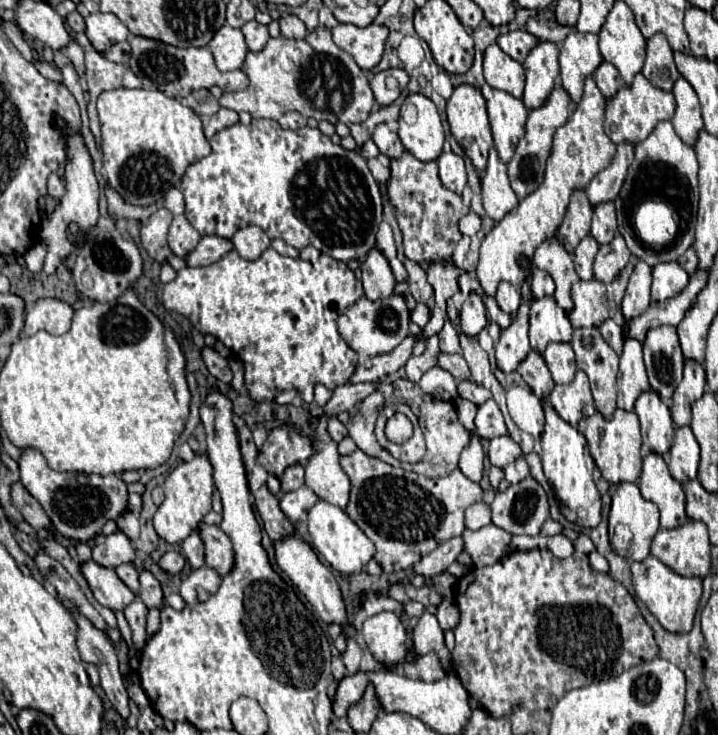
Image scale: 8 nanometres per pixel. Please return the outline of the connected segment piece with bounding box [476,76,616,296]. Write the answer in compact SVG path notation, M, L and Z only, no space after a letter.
M588 76L584 84L582 100L576 104L566 124L560 126L554 134L554 146L548 158L544 182L540 184L538 190L528 194L514 210L510 210L486 234L480 246L480 262L476 268L476 278L486 294L494 296L500 280L506 280L510 284L520 284L526 278L526 270L520 268L518 258L520 256L532 258L536 246L546 238L554 236L554 232L558 230L566 214L572 188L586 188L592 176L596 176L600 170L604 170L610 164L616 152L616 144L604 132L604 106L606 106L606 98L598 90L594 78Z

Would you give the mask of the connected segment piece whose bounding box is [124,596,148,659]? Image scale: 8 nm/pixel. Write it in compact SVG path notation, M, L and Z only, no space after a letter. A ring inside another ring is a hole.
M136 596L136 600L132 604L126 606L124 616L132 628L133 647L129 648L129 659L134 657L137 652L140 652L148 640L146 634L146 616L148 616L148 608L144 606L144 602L140 600L140 596Z

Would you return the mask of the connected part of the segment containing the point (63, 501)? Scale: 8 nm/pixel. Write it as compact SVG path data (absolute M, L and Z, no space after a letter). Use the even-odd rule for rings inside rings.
M24 450L20 458L20 482L24 488L42 504L50 516L54 528L68 540L90 542L102 532L108 520L118 520L128 506L128 490L118 474L98 476L98 474L78 474L78 472L54 472L44 456L36 450Z

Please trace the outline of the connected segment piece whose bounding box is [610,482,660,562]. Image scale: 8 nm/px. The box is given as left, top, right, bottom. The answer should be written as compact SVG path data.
M622 482L612 496L610 530L614 530L618 522L632 530L632 546L628 550L628 558L642 562L648 556L650 542L660 528L658 506L642 498L636 484Z

